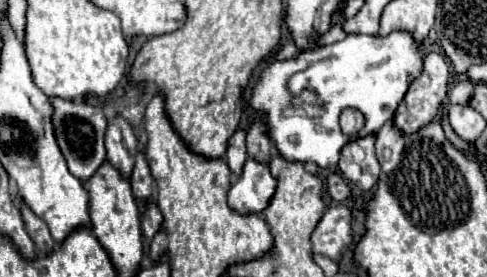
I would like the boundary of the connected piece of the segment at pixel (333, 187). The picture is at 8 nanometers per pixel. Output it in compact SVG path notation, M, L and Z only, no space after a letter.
M330 174L326 188L328 188L328 194L330 194L336 202L344 202L346 198L352 196L350 186L344 182L344 178L342 178L340 174Z

